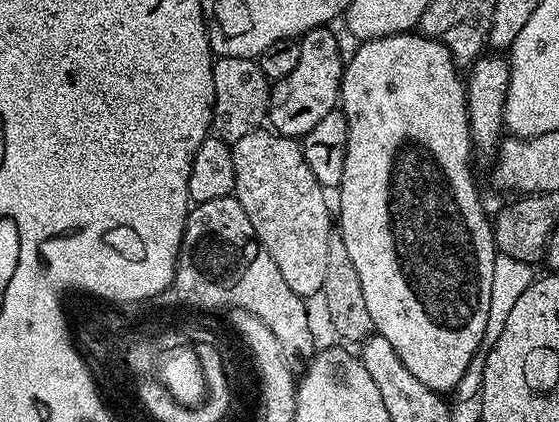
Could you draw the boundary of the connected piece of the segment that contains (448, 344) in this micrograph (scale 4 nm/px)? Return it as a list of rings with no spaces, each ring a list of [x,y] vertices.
[[[402,33],[387,35],[384,38],[367,39],[359,47],[361,48],[353,56],[348,56],[345,71],[341,75],[339,107],[345,116],[345,126],[349,136],[345,146],[343,177],[341,178],[341,186],[339,188],[339,194],[341,194],[341,228],[339,228],[339,234],[343,245],[347,245],[347,253],[351,257],[351,261],[355,261],[355,270],[359,272],[359,281],[363,285],[363,297],[367,301],[367,309],[371,312],[374,332],[387,337],[387,341],[391,341],[395,353],[399,353],[399,361],[403,361],[403,365],[407,365],[407,369],[411,369],[411,374],[414,377],[419,377],[419,381],[423,381],[423,385],[427,385],[438,393],[452,392],[459,383],[459,377],[463,377],[463,373],[467,371],[467,365],[471,365],[471,357],[475,357],[475,353],[482,350],[483,333],[487,329],[487,309],[491,305],[491,273],[493,272],[493,263],[499,254],[497,247],[493,243],[493,225],[490,216],[488,214],[485,216],[485,207],[481,204],[480,197],[477,196],[477,187],[473,184],[473,177],[469,169],[469,159],[471,163],[471,140],[469,137],[469,104],[465,102],[466,84],[463,82],[462,76],[461,79],[457,76],[459,68],[453,62],[453,55],[445,48],[444,42],[437,39],[427,39],[420,33]]]

